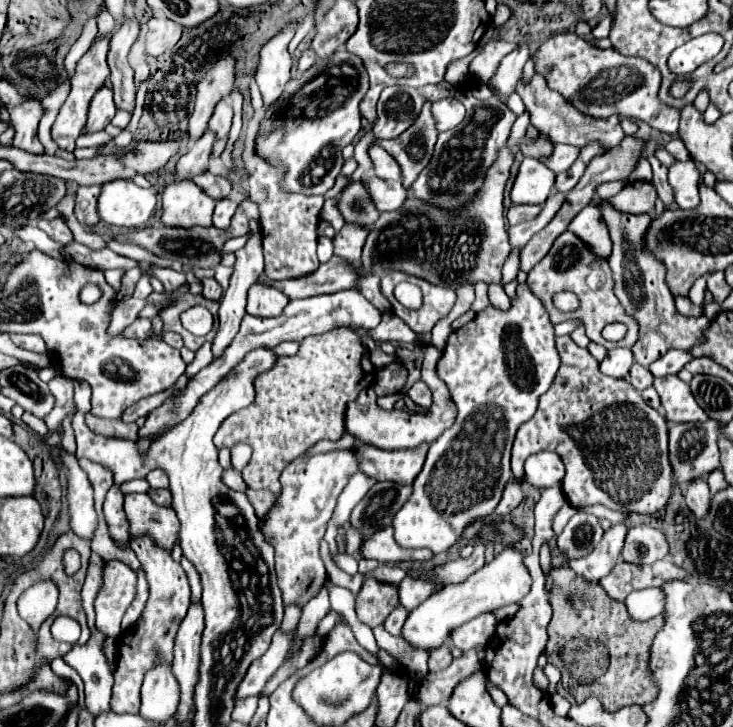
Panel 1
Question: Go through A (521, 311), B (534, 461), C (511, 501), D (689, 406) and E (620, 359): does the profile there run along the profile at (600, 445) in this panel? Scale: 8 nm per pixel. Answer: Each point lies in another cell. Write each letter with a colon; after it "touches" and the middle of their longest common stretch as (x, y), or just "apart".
A: touches (537, 405)
B: touches (558, 455)
C: touches (517, 476)
D: touches (664, 417)
E: touches (609, 375)

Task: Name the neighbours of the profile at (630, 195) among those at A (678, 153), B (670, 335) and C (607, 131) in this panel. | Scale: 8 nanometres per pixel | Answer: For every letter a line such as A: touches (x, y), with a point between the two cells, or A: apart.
A: apart
B: touches (627, 212)
C: apart

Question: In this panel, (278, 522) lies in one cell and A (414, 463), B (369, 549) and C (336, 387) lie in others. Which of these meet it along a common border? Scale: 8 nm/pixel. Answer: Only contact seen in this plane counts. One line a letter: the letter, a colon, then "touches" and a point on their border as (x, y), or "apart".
A: touches (357, 457)
B: apart
C: touches (283, 470)

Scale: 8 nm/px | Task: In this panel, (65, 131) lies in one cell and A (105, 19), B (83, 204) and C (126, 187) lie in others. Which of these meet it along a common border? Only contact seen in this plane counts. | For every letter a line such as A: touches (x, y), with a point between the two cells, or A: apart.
A: touches (101, 37)
B: apart
C: apart

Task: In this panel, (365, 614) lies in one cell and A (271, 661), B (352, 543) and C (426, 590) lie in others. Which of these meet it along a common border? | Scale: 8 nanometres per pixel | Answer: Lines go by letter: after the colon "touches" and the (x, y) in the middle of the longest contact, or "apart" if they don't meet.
A: apart
B: apart
C: touches (397, 594)

